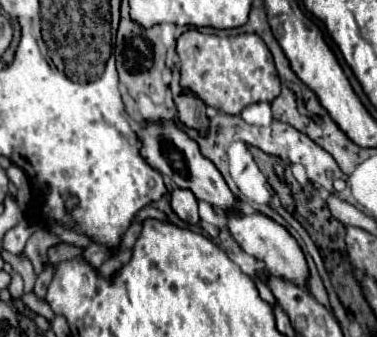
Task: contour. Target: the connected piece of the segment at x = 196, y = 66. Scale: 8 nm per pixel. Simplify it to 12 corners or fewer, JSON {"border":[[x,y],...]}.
{"border":[[256,34],[178,38],[180,84],[236,116],[280,94]]}

